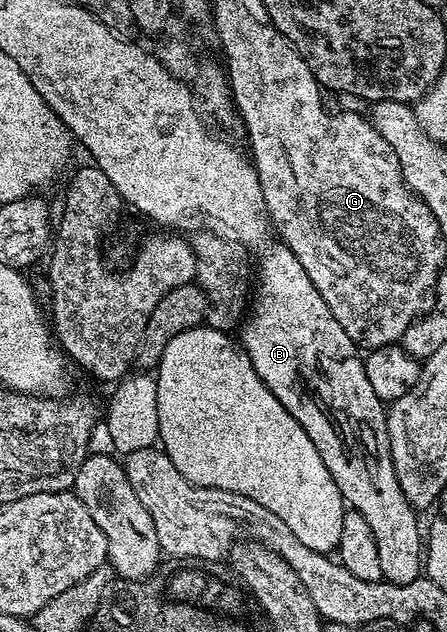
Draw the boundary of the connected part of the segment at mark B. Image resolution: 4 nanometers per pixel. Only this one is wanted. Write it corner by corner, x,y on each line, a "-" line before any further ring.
271,247
267,248
269,251
260,263
260,284
257,287
255,284
254,298
242,323
244,352
250,357
258,377
262,377
264,384
292,414
294,421
302,425
306,437
314,441
314,449
318,449
322,465
326,465
326,469
330,469
335,477
345,504
358,512
366,525
370,525
370,533
378,545
378,565
382,565
383,582
395,583
398,579
398,575
395,575
396,558
408,551
412,518
417,518
418,513
406,501
402,485
398,485
398,477
394,473
386,404
380,400
378,393
374,393
366,377
361,352
350,341
350,337
346,337
346,329
334,321
330,305
326,305
326,301
322,301
322,293
314,289
314,281
310,281
310,273
302,269
302,261
294,257
289,247

